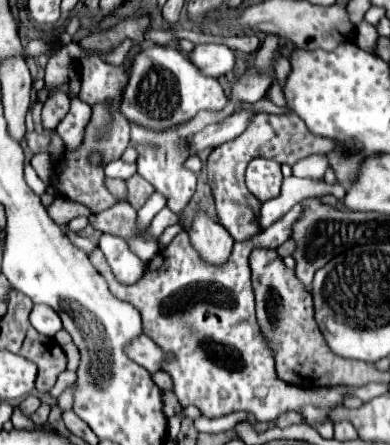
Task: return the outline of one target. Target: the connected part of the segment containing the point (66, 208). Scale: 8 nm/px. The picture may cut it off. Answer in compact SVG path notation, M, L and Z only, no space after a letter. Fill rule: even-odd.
M58 197L48 205L48 215L54 219L56 225L64 227L70 223L70 219L78 217L78 215L90 215L90 209L82 203L74 203L68 197Z

